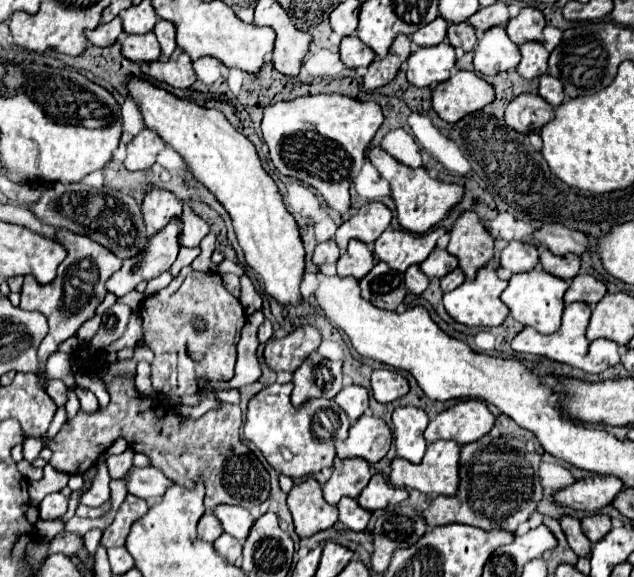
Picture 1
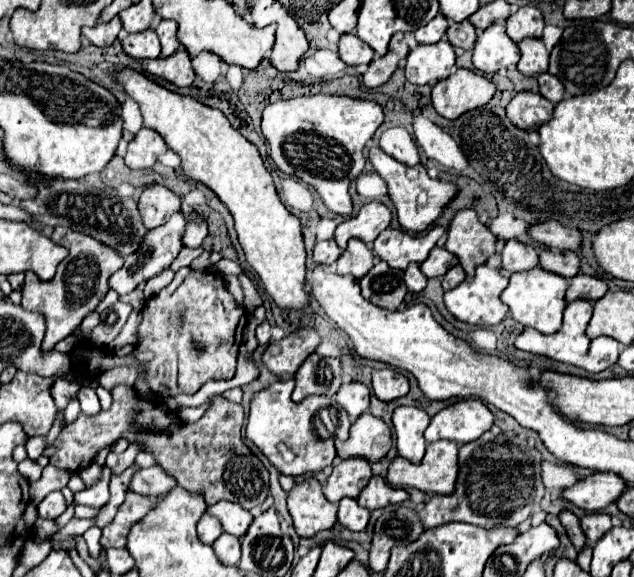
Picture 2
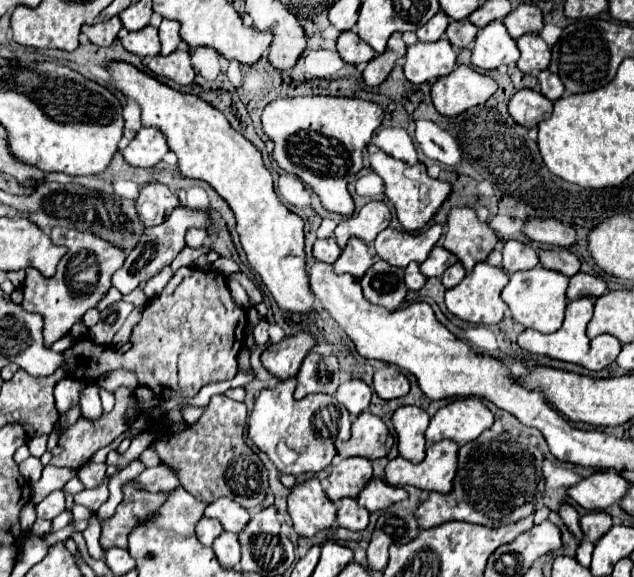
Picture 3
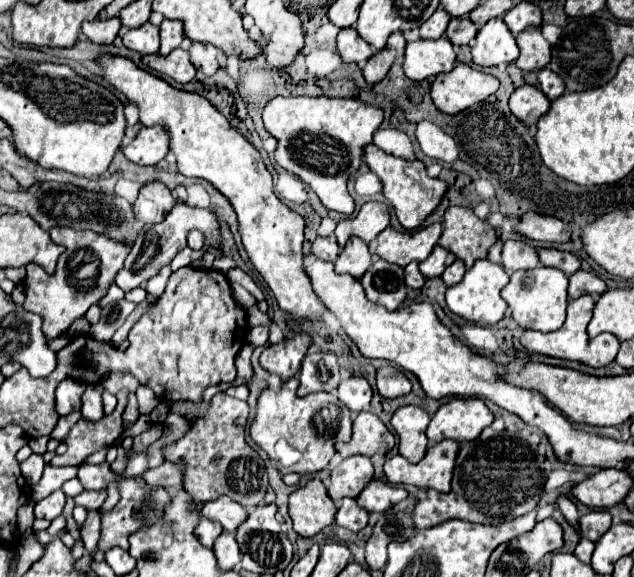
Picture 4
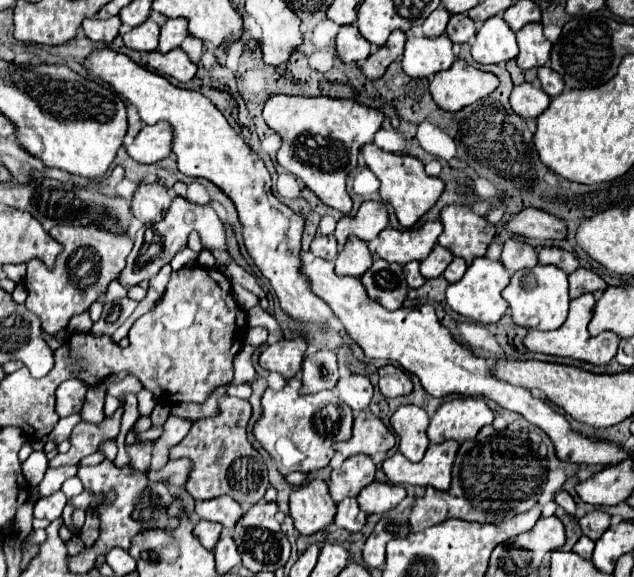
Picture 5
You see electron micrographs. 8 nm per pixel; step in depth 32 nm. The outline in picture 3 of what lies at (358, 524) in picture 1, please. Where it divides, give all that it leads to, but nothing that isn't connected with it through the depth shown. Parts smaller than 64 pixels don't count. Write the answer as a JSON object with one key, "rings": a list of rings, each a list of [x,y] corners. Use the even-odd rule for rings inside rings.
{"rings":[[[344,498],[340,500],[338,508],[338,524],[348,528],[348,530],[364,530],[368,526],[368,516],[370,512],[358,506],[354,498]]]}

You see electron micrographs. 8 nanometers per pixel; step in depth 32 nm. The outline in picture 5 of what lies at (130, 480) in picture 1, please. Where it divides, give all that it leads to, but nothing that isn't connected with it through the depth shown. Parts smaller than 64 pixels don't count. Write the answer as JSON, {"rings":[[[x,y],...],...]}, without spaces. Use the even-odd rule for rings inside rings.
{"rings":[[[180,458],[180,460],[170,460],[164,468],[160,470],[148,470],[146,476],[148,480],[152,482],[164,482],[166,486],[172,484],[172,486],[184,486],[186,478],[188,478],[188,472],[190,472],[190,460],[188,458]]]}

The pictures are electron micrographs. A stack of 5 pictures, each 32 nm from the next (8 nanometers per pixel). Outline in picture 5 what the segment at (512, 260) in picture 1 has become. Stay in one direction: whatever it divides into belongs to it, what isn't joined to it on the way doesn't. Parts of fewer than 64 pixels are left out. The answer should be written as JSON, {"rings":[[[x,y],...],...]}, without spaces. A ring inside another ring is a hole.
{"rings":[[[506,240],[504,250],[502,250],[502,264],[510,274],[514,274],[522,268],[536,266],[538,254],[530,244],[526,244],[522,240]]]}

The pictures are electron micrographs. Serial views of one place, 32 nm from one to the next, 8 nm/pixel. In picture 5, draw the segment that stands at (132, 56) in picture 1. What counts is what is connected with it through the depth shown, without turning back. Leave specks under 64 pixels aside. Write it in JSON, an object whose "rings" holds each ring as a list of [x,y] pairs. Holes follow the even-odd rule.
{"rings":[[[148,18],[142,26],[132,28],[122,38],[124,38],[124,44],[132,50],[154,52],[154,50],[158,50],[158,34],[160,34],[160,26]]]}

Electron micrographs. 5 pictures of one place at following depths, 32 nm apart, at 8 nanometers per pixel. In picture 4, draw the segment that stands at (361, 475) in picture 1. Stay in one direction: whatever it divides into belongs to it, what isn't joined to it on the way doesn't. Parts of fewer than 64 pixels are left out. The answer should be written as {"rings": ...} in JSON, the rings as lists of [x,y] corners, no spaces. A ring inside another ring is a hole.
{"rings":[[[366,456],[344,458],[328,478],[328,496],[334,502],[350,496],[356,498],[364,486],[374,478],[374,466]]]}

